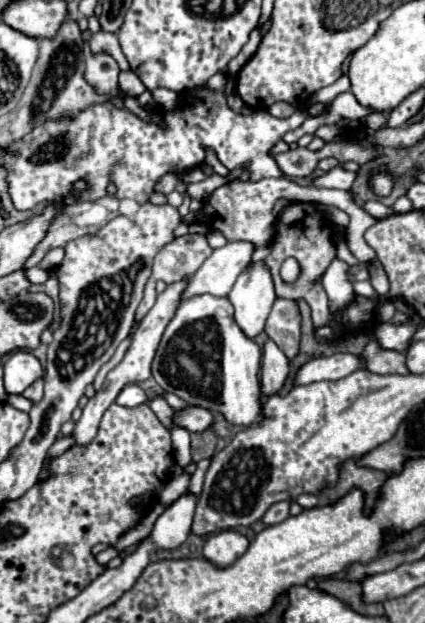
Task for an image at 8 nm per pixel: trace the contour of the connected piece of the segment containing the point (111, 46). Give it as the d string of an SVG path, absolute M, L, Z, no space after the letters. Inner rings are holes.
M98 31L96 35L92 35L92 37L88 39L88 45L90 45L92 51L100 51L100 49L108 51L108 53L118 61L118 65L120 65L122 71L128 71L128 69L130 69L126 57L124 57L124 53L122 53L122 49L120 49L120 45L118 45L116 35L110 35L110 33Z

